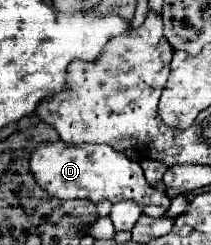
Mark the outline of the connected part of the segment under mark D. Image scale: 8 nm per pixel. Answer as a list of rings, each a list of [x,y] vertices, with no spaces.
[[[61,140],[53,144],[43,144],[31,156],[31,172],[39,186],[43,186],[43,190],[55,194],[61,200],[85,198],[95,204],[101,200],[111,200],[113,204],[121,200],[133,200],[139,206],[155,204],[163,208],[169,208],[171,204],[165,192],[159,192],[147,184],[143,170],[135,160],[129,160],[125,152],[117,152],[107,144],[75,146]]]

